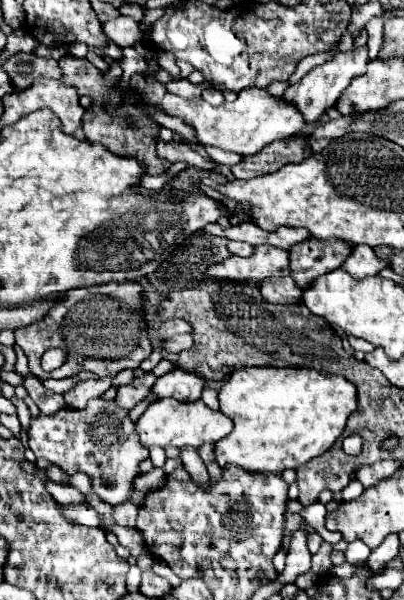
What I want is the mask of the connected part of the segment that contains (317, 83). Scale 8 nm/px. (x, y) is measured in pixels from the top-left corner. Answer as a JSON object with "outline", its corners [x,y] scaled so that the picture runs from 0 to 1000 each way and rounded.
{"outline":[[[886,78],[886,82],[871,82],[871,85],[851,85],[851,88],[832,88],[822,92],[817,102],[777,112],[762,125],[752,125],[733,142],[718,142],[713,152],[703,155],[698,165],[708,168],[723,168],[743,188],[752,192],[757,202],[777,202],[787,198],[812,178],[822,178],[842,155],[866,142],[866,135],[886,125],[901,125],[906,122],[906,105],[911,105],[911,78]]]}

